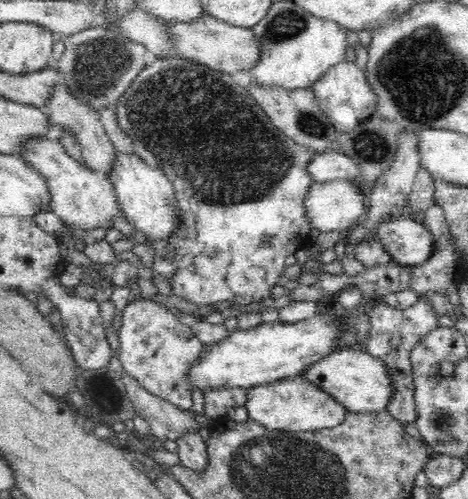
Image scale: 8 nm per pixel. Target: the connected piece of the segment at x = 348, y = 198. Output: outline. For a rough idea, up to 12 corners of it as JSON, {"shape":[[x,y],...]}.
{"shape":[[350,181],[314,182],[311,227],[347,230],[367,212],[367,190]]}

